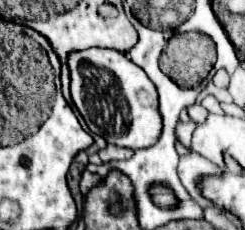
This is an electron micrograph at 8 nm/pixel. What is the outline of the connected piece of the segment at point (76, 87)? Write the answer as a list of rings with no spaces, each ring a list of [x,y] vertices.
[[[87,49],[85,53],[71,53],[69,57],[71,67],[71,95],[73,103],[83,115],[91,133],[101,135],[107,143],[127,149],[147,149],[155,145],[161,137],[163,119],[159,113],[159,95],[153,81],[145,75],[141,67],[137,67],[127,55],[117,53],[113,49]]]

